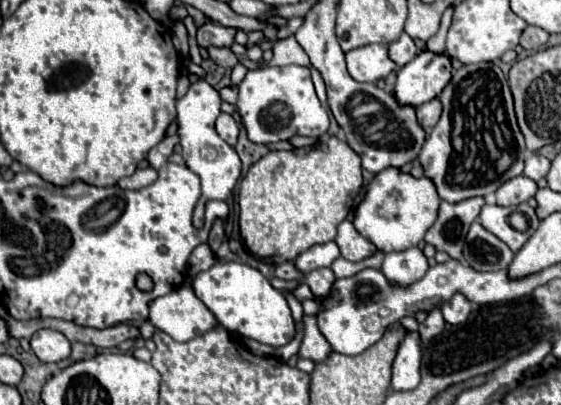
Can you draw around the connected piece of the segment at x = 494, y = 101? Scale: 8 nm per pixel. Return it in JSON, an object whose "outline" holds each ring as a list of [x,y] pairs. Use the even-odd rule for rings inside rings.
{"outline":[[[475,63],[459,67],[441,91],[439,101],[443,113],[425,139],[419,163],[423,165],[423,175],[433,179],[443,201],[457,203],[477,195],[485,197],[523,173],[527,149],[515,119],[507,77],[497,65]]]}

